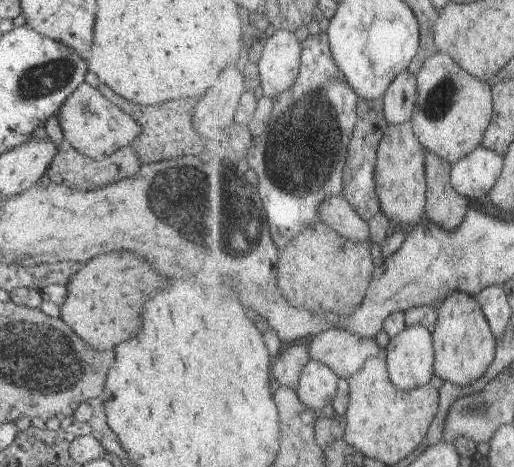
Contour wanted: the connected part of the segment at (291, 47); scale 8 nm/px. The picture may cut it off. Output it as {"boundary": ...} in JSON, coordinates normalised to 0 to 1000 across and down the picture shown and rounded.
{"boundary":[[[539,64],[502,135],[510,203],[537,210],[580,178],[589,146],[589,88],[574,66]]]}

